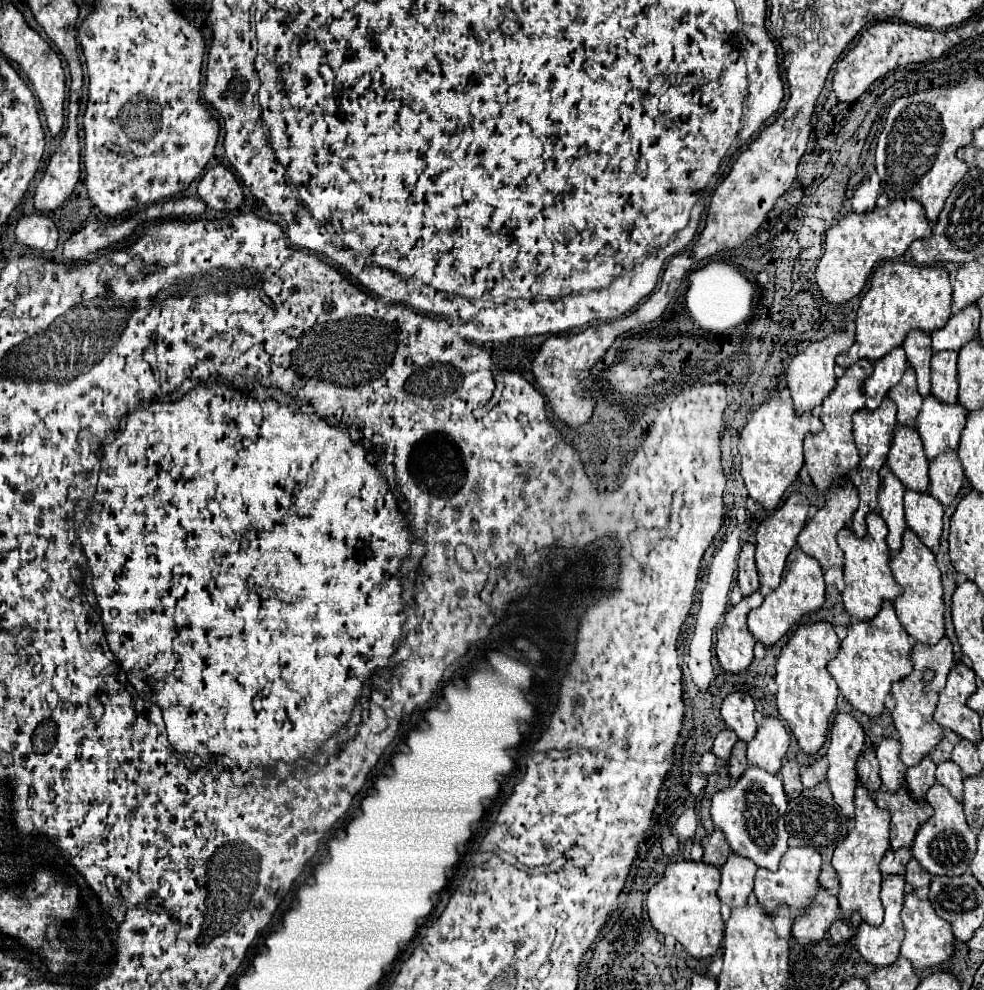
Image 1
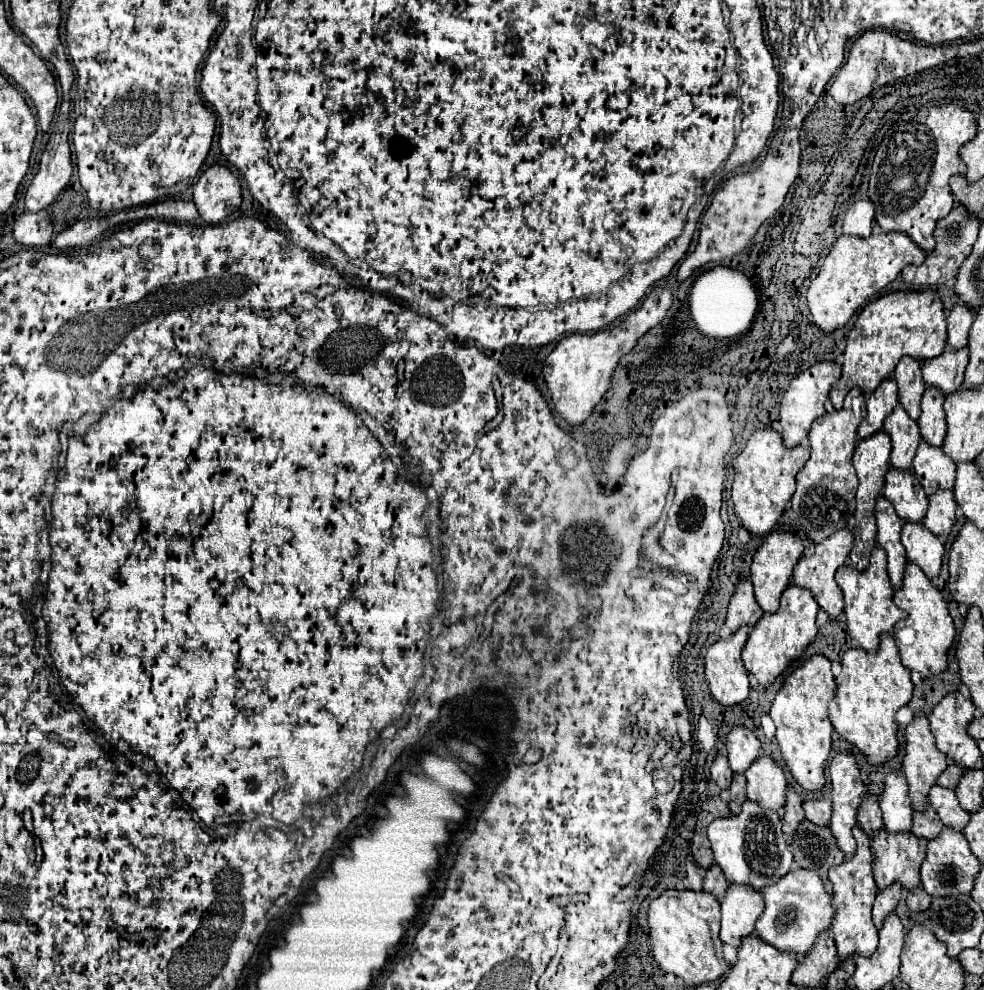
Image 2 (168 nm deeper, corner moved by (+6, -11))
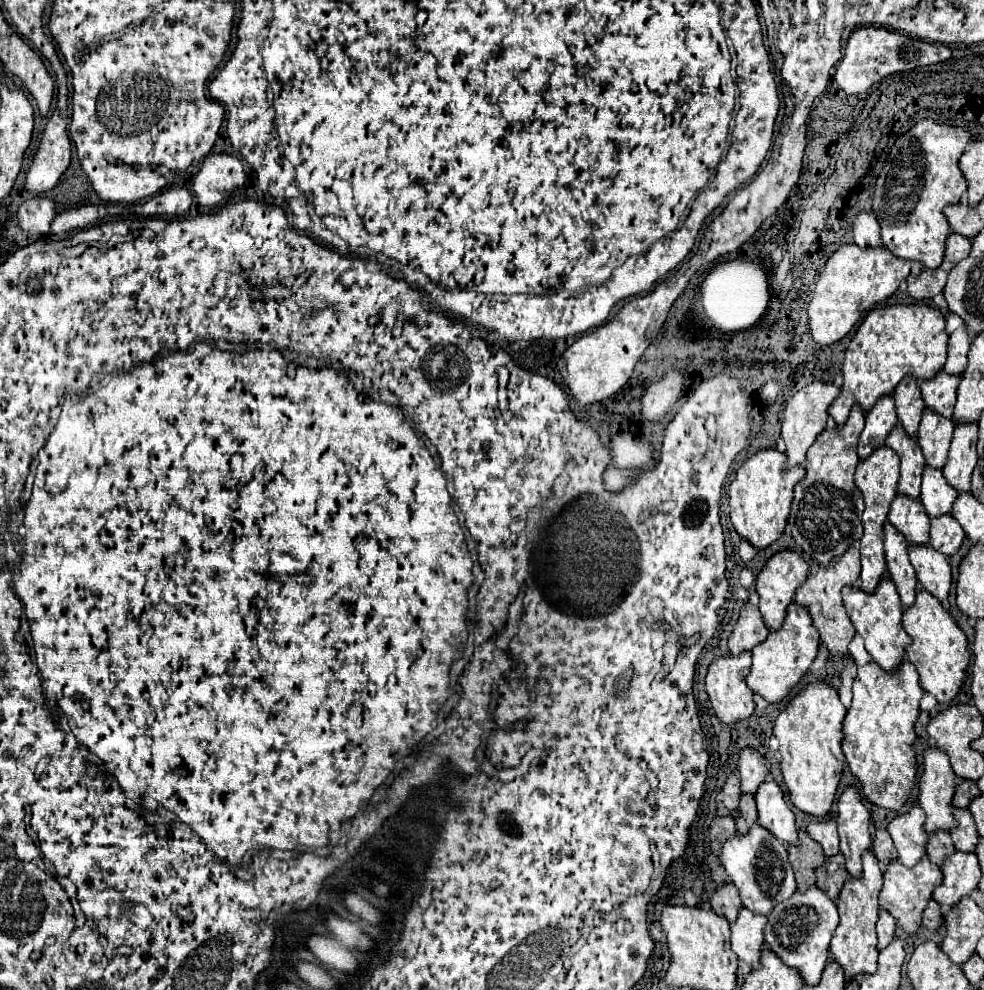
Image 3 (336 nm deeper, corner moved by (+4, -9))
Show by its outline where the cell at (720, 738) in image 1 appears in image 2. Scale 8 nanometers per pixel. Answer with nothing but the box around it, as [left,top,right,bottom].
[710,756,734,790]

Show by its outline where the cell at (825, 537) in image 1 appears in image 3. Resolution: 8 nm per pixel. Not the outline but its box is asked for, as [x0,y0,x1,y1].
[796,546,860,658]

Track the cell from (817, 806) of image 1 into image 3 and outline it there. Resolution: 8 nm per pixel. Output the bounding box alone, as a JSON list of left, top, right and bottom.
[816,854,850,900]

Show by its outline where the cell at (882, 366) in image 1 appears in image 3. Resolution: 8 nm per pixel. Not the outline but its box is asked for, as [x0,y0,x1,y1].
[858,394,898,458]

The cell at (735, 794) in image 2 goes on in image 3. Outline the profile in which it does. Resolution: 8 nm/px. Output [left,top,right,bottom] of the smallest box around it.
[736,794,756,832]

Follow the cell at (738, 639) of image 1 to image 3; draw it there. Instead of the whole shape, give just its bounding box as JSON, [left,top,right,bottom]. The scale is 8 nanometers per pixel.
[706,652,756,724]

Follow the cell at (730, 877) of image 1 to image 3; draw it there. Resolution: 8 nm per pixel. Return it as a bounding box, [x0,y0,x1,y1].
[730,906,766,968]

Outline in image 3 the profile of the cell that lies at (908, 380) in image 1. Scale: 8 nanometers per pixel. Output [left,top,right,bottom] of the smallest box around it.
[886,426,926,498]

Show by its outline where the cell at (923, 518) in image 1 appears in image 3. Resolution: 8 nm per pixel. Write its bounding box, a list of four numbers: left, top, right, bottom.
[908,544,952,600]

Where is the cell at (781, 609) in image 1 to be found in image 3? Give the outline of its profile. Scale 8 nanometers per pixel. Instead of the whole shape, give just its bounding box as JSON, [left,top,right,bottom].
[746,602,820,702]

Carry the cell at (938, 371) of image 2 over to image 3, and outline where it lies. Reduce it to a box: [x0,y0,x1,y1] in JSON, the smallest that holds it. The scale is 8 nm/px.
[920,372,962,418]

